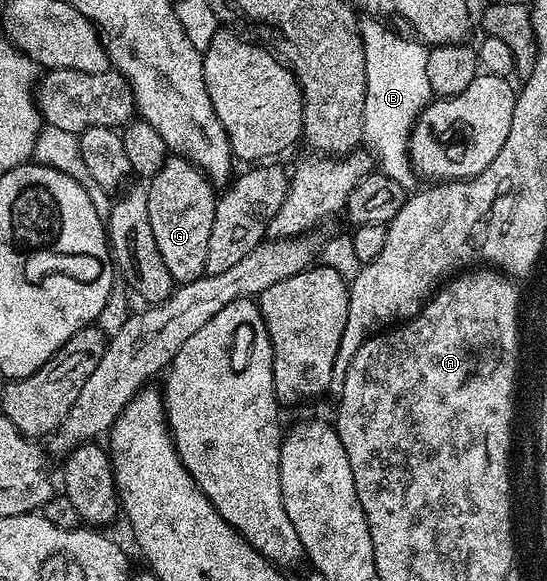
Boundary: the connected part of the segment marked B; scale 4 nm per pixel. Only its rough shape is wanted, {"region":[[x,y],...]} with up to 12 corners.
{"region":[[371,17],[363,143],[411,189],[416,117],[433,99],[428,48]]}

